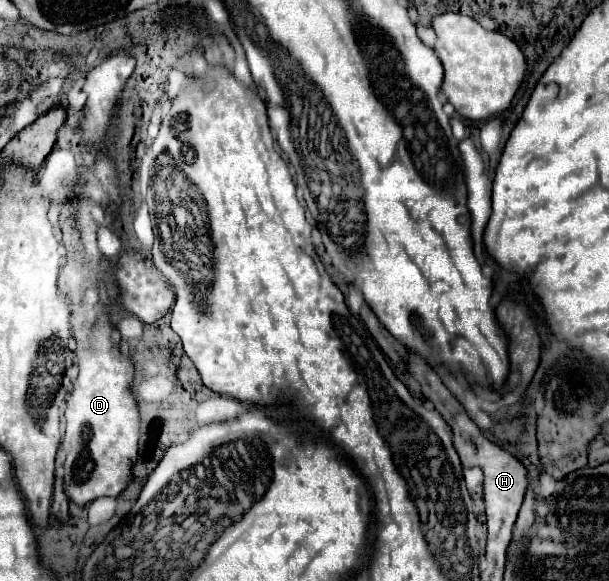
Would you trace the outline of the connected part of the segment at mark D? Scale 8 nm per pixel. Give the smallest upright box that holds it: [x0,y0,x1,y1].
[64,301,140,505]

